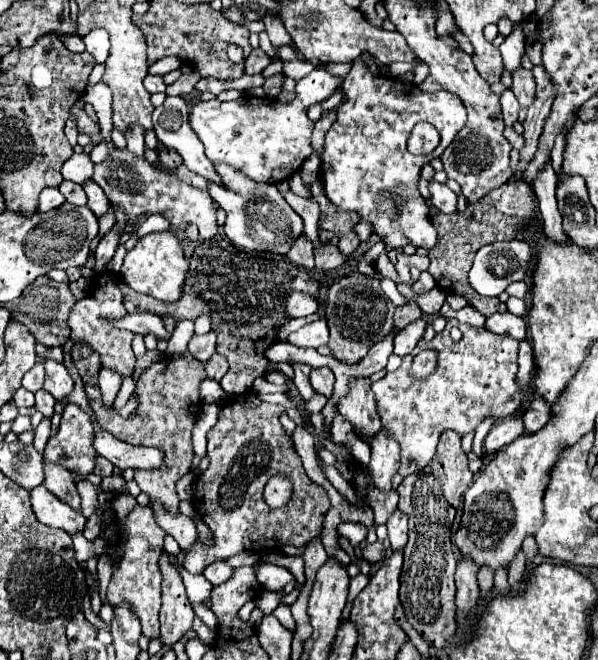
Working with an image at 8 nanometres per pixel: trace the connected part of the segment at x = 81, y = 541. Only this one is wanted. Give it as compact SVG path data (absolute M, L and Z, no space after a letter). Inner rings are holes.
M76 532L72 534L72 540L74 540L74 552L76 552L76 558L80 564L88 562L90 558L100 558L104 552L106 552L106 540L104 538L96 538L96 540L86 540L82 532Z

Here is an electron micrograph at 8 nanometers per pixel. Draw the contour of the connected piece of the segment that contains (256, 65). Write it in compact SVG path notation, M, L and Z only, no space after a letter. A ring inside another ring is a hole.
M256 48L256 50L252 50L252 54L246 58L246 74L260 74L270 62L272 62L270 56L268 56L262 48Z

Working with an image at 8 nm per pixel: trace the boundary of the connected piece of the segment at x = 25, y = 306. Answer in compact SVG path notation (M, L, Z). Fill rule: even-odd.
M40 276L22 292L22 296L18 300L12 300L4 306L10 310L14 320L20 320L34 334L34 338L40 344L44 344L44 346L64 346L64 342L70 336L68 314L70 314L74 304L76 304L76 298L70 292L68 282L58 282L56 284L48 276Z

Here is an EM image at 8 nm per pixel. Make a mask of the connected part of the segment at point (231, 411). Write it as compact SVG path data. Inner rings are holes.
M248 390L246 394L228 398L218 414L218 422L216 426L208 432L208 458L210 458L210 466L208 470L196 478L194 484L194 498L192 498L192 506L194 510L202 516L202 520L210 526L210 530L214 532L214 540L216 544L212 548L206 548L204 544L194 544L194 548L190 548L190 552L184 556L184 568L190 574L202 574L202 570L220 560L220 558L228 558L234 556L242 550L250 550L250 552L274 552L280 550L282 546L304 546L308 540L312 540L324 524L324 514L330 508L330 500L328 494L322 486L316 486L304 472L300 456L290 448L290 440L286 438L286 432L280 424L280 414L286 412L284 406L280 404L270 404L270 402L262 402L254 390ZM282 474L286 476L292 484L292 498L284 508L272 510L266 502L264 502L264 486L266 482L276 476Z

